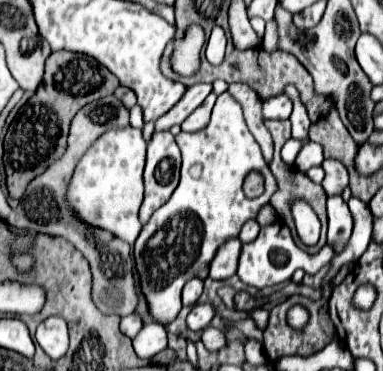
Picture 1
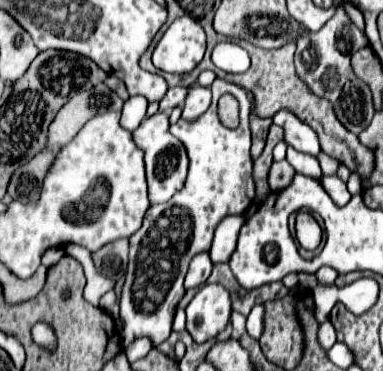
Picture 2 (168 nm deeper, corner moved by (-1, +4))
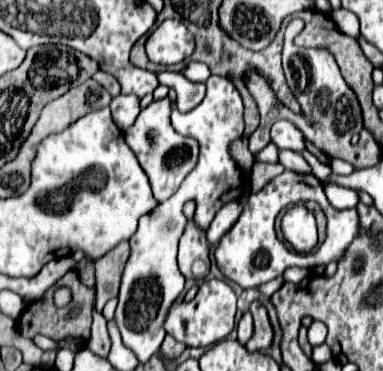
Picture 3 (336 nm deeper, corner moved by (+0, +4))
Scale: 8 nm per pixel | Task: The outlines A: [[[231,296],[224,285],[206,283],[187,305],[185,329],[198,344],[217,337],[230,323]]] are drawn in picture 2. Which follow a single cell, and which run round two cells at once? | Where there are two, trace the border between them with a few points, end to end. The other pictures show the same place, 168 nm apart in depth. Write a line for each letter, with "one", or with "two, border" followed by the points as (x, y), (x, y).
A: one

